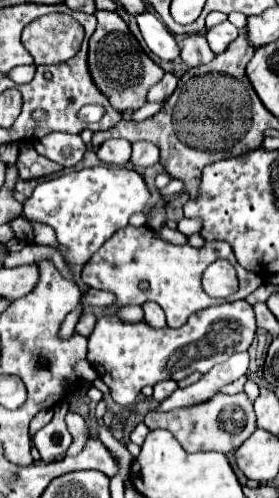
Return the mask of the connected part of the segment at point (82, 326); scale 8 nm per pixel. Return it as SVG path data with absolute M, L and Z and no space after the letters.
M84 313L84 315L80 317L80 321L78 321L78 325L76 325L74 331L76 331L78 335L82 335L82 337L88 337L88 335L92 333L94 325L96 325L96 317L94 317L92 313Z

